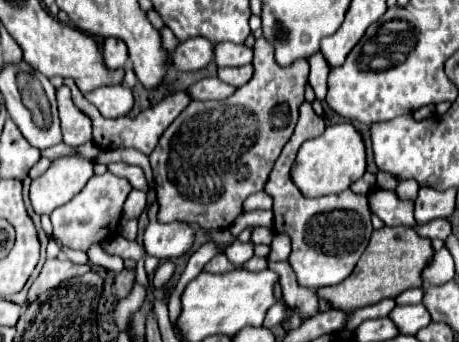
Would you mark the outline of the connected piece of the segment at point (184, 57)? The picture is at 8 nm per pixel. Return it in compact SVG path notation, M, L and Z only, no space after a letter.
M191 38L181 42L173 56L173 66L179 70L201 70L215 58L215 44L207 38Z

